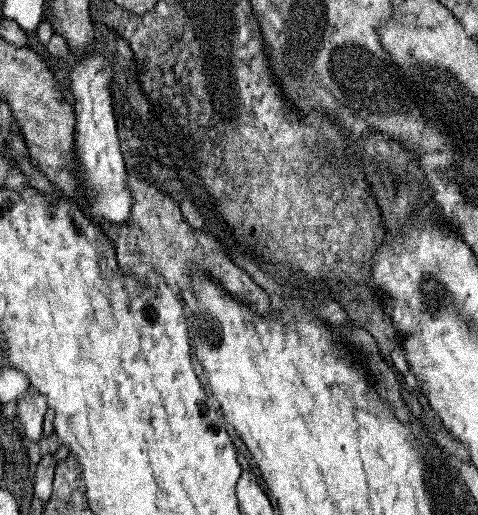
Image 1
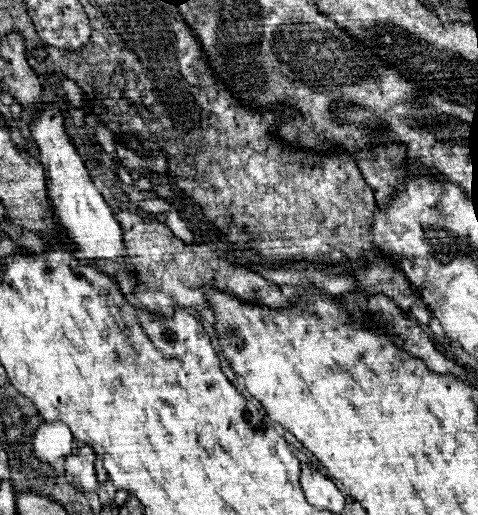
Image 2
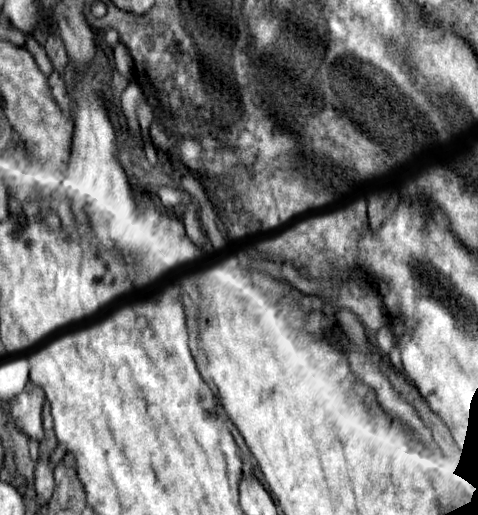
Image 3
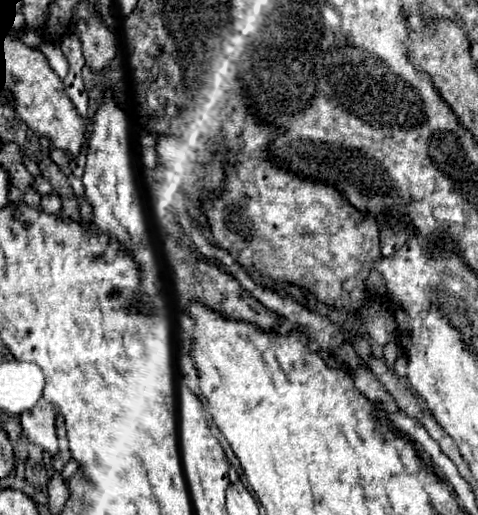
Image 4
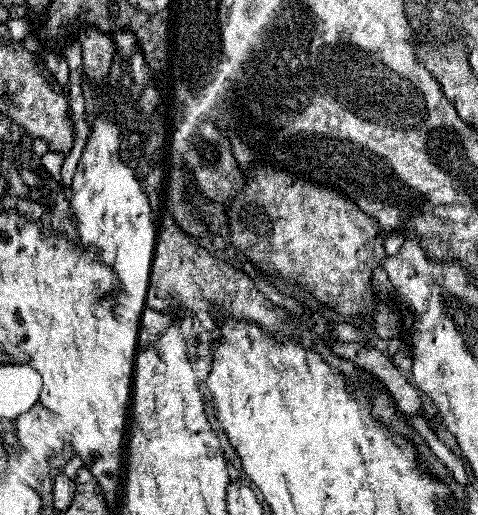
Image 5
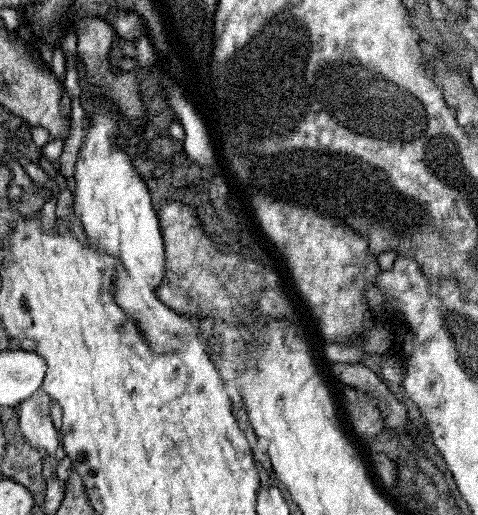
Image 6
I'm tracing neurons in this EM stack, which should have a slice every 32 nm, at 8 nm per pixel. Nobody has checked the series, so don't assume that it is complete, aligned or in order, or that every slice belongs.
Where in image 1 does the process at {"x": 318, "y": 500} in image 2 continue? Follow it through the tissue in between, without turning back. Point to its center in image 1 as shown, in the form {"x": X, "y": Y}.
{"x": 254, "y": 504}

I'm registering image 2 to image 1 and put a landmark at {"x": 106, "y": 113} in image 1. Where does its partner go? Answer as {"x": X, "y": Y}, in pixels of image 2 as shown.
{"x": 72, "y": 155}

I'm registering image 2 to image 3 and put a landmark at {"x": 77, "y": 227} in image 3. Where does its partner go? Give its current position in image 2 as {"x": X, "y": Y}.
{"x": 54, "y": 256}

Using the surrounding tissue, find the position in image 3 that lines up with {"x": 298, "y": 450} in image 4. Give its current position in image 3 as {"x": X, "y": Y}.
{"x": 313, "y": 448}

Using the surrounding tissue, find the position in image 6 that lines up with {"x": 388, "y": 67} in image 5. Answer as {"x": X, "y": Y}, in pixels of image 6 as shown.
{"x": 387, "y": 78}

